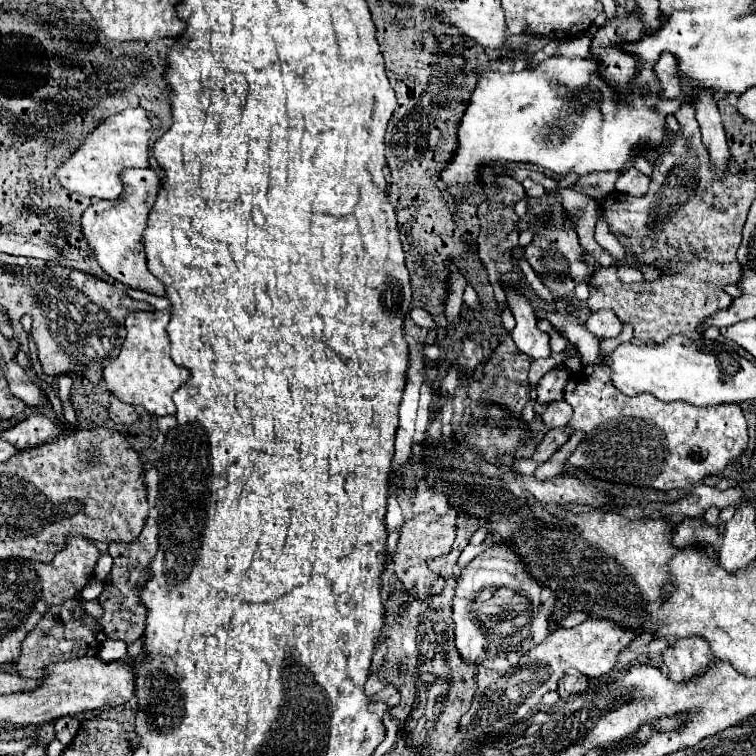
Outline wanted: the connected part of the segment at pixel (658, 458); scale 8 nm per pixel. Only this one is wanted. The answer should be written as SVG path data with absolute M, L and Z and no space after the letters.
M585 365L577 373L573 373L565 387L563 399L573 407L571 425L587 433L587 439L569 457L569 463L575 467L583 467L585 471L589 471L599 479L629 483L639 487L653 487L661 491L685 489L709 475L723 473L733 461L737 461L747 451L749 443L747 421L739 405L701 409L681 401L665 403L649 393L627 397L613 385L611 369L607 365Z

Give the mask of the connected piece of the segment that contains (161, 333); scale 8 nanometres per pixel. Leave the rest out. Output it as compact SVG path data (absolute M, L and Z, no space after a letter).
M170 307L163 310L151 311L135 311L127 317L125 321L125 327L127 327L127 337L125 337L125 343L121 347L121 353L115 361L109 363L109 367L105 367L103 371L103 381L109 389L109 393L113 393L119 401L123 403L129 403L129 405L139 405L143 407L145 411L153 413L153 415L173 415L175 413L175 403L171 399L171 395L181 387L185 385L185 381L189 379L189 371L175 365L171 355L169 355L169 337L167 337L166 327L171 318Z

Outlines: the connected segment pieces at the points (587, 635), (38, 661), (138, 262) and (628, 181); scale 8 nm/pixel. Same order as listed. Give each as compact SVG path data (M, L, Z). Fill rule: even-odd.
M587 619L585 623L571 629L555 629L541 645L535 645L527 655L521 657L515 667L507 671L495 671L482 664L476 665L478 687L475 695L482 697L473 698L469 711L460 719L457 733L462 733L463 740L473 745L479 735L493 737L513 723L529 719L537 711L541 697L549 691L557 691L559 681L567 675L567 669L577 669L591 679L607 675L617 663L617 655L633 639L633 631L621 631L621 627L613 627L613 623Z
M65 601L61 605L49 607L45 617L37 623L35 631L21 645L21 653L15 659L17 673L23 675L23 677L29 677L29 679L41 679L45 667L51 665L51 663L73 661L77 657L97 655L99 645L97 645L95 633L81 621L81 613L83 613L83 609L75 601ZM59 621L77 621L77 625L61 625Z
M133 167L121 171L121 183L123 183L123 195L117 199L115 205L111 205L107 211L91 211L83 213L81 217L81 229L83 237L89 243L97 263L103 267L103 271L113 277L115 281L141 289L153 295L165 295L165 287L149 273L145 265L145 251L141 243L141 233L145 229L145 219L153 207L153 199L157 195L157 187L161 185L159 175L153 167Z
M633 165L627 167L621 177L617 179L617 191L625 193L625 195L633 195L633 197L641 197L645 195L647 187L649 187L649 177L643 175L641 171L637 171Z

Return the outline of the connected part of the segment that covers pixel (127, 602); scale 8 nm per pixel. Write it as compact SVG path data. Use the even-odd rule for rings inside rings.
M153 517L147 519L145 529L141 535L131 543L109 543L109 553L113 555L113 569L109 577L103 583L103 593L99 597L99 605L103 607L103 615L95 619L97 627L105 633L107 639L119 639L127 645L135 643L145 629L145 609L139 601L139 587L145 583L145 577L149 575L149 561L153 559L157 551L157 521Z

